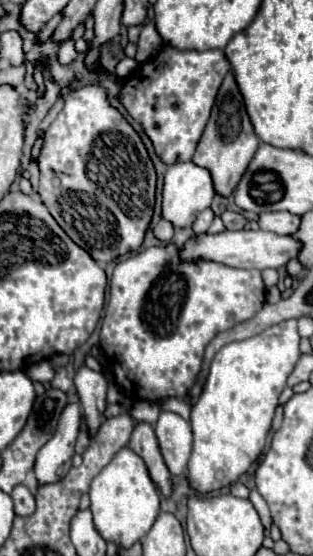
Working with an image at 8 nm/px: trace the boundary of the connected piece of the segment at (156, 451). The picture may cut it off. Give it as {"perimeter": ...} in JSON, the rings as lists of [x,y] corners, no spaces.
{"perimeter":[[[139,421],[131,433],[131,439],[129,439],[129,447],[141,455],[147,463],[147,469],[153,477],[153,481],[159,485],[159,491],[169,497],[171,495],[171,473],[163,461],[163,455],[161,455],[161,449],[159,449],[159,443],[157,443],[157,435],[155,435],[155,429],[151,423],[145,423],[145,421]]]}

